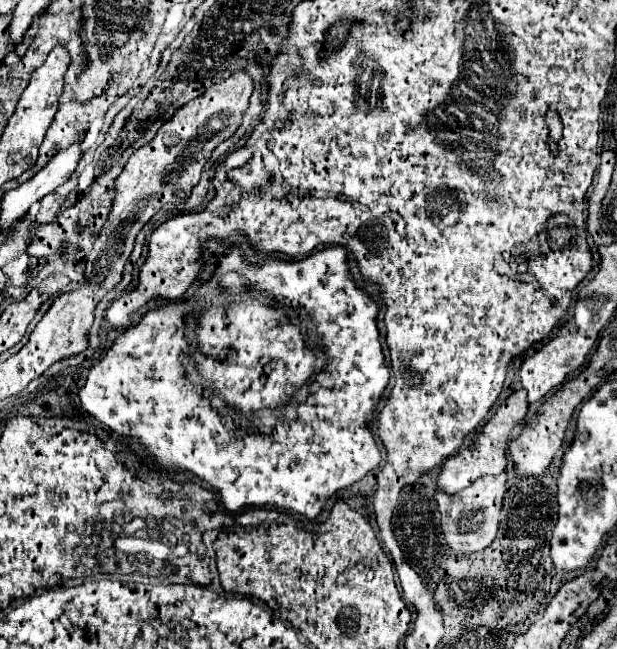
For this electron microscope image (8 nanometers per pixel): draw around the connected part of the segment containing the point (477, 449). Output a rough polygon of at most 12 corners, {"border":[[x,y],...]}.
{"border":[[527,391],[511,393],[451,455],[435,489],[457,493],[507,467],[509,431],[527,415]]}

